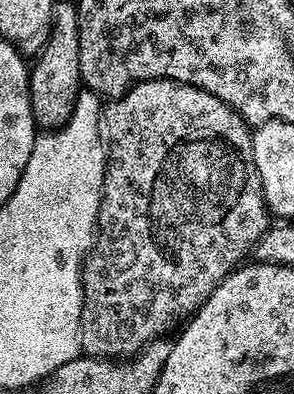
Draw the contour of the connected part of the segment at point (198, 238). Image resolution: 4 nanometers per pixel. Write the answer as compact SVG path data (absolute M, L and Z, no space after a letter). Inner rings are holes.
M168 78L136 82L126 94L108 101L102 107L101 129L107 148L107 171L103 177L103 199L99 205L95 245L92 246L91 253L83 259L83 311L79 345L86 357L122 360L135 357L141 348L145 348L145 344L170 335L170 330L174 331L184 321L185 316L194 314L203 305L203 301L214 292L215 287L246 259L243 257L246 254L248 257L254 251L265 231L269 229L269 211L261 188L261 176L257 176L257 164L253 164L252 127L244 122L236 110L217 100L217 96L209 92Z

